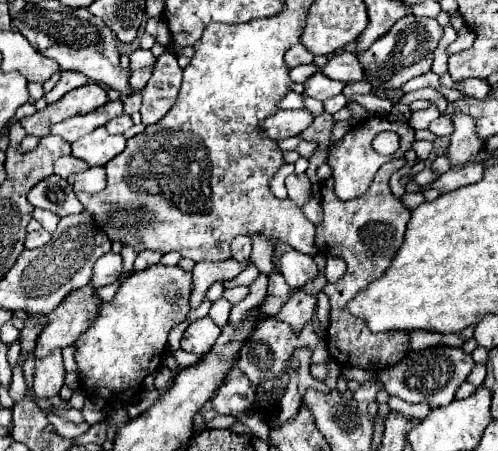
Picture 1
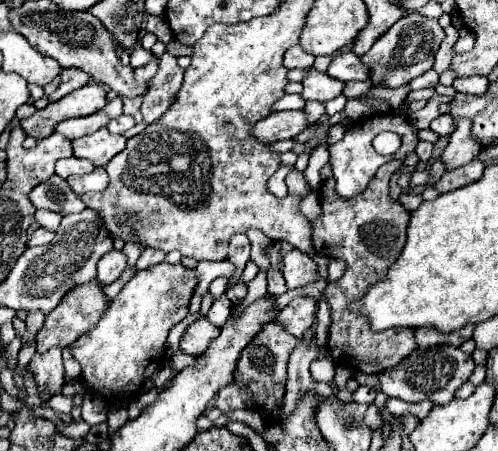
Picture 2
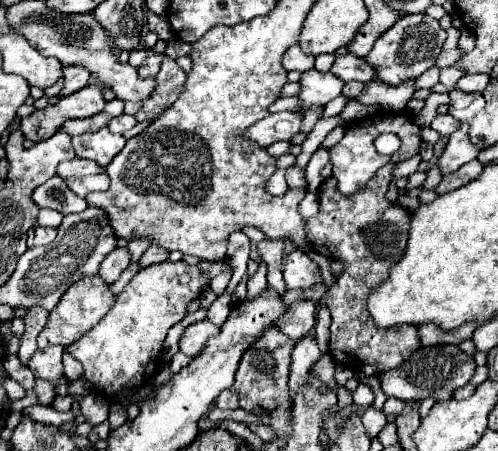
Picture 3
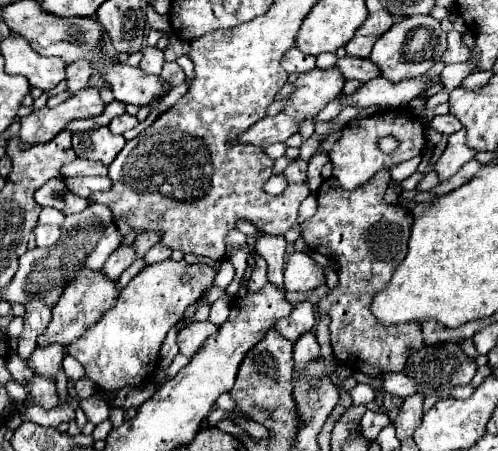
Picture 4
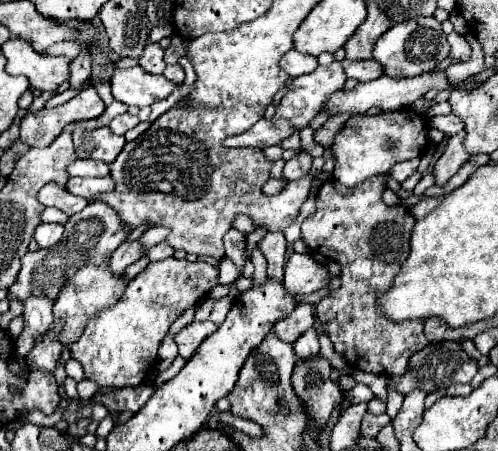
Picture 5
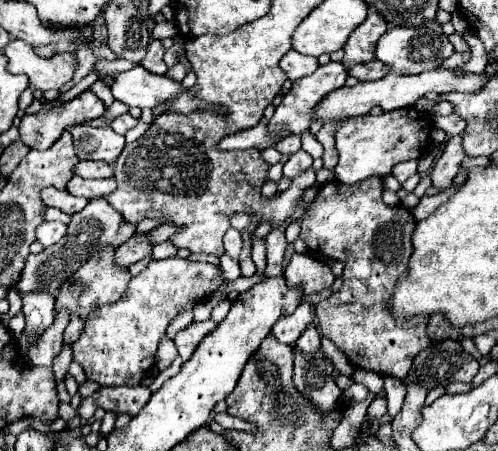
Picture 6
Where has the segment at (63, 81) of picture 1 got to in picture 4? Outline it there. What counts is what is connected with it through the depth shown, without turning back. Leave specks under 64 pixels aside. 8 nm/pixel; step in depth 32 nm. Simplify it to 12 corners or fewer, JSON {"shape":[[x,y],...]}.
{"shape":[[88,60],[68,64],[68,90],[88,86]]}

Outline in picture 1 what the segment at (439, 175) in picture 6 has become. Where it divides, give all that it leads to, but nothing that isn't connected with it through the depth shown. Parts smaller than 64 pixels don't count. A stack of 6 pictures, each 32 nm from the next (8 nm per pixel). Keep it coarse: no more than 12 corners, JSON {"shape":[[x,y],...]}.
{"shape":[[454,114],[454,132],[444,156],[450,168],[478,156],[482,142],[474,120]]}

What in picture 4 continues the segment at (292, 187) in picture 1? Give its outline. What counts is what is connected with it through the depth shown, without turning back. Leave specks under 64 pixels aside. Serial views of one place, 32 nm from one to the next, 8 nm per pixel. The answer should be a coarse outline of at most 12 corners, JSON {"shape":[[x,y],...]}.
{"shape":[[294,158],[284,176],[288,182],[304,182],[308,160]]}

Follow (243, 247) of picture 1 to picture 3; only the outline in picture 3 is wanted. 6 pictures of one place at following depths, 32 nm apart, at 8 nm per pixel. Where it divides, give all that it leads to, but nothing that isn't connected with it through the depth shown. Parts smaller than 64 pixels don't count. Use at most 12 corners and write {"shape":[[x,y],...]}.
{"shape":[[242,232],[228,236],[228,262],[233,268],[231,294],[246,274],[250,240]]}

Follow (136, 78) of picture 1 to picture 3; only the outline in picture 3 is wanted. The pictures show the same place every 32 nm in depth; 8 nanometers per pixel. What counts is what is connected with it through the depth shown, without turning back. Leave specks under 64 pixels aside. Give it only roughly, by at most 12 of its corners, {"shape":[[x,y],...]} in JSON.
{"shape":[[146,48],[140,78],[156,76],[164,54]]}

